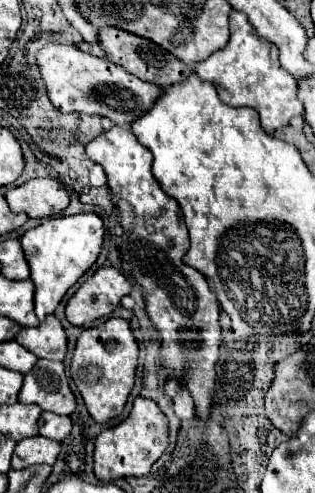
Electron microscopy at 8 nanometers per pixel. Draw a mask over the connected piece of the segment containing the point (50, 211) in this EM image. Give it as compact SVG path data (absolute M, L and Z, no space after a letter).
M29 179L5 193L11 211L27 213L33 219L51 217L69 205L69 193L57 179Z

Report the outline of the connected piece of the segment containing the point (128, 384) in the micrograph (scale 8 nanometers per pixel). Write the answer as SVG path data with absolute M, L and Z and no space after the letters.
M109 319L107 325L89 327L79 335L71 361L71 379L75 381L93 421L107 423L109 419L123 413L123 407L135 383L137 351L139 347L131 333L131 327L123 319Z

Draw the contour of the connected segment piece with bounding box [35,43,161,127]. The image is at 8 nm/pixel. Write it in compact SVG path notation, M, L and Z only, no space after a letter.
M47 43L43 49L37 51L35 63L39 73L47 85L47 95L51 103L61 113L85 113L85 115L99 115L109 117L115 125L129 127L133 119L143 115L159 97L159 85L147 83L137 79L135 75L127 73L123 67L109 63L107 59L89 55L75 45L65 43Z

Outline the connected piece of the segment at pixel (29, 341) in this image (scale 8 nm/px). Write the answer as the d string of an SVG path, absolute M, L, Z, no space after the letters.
M47 315L45 323L41 323L39 327L23 327L15 341L27 347L33 355L51 361L63 361L67 353L65 331L55 315Z

